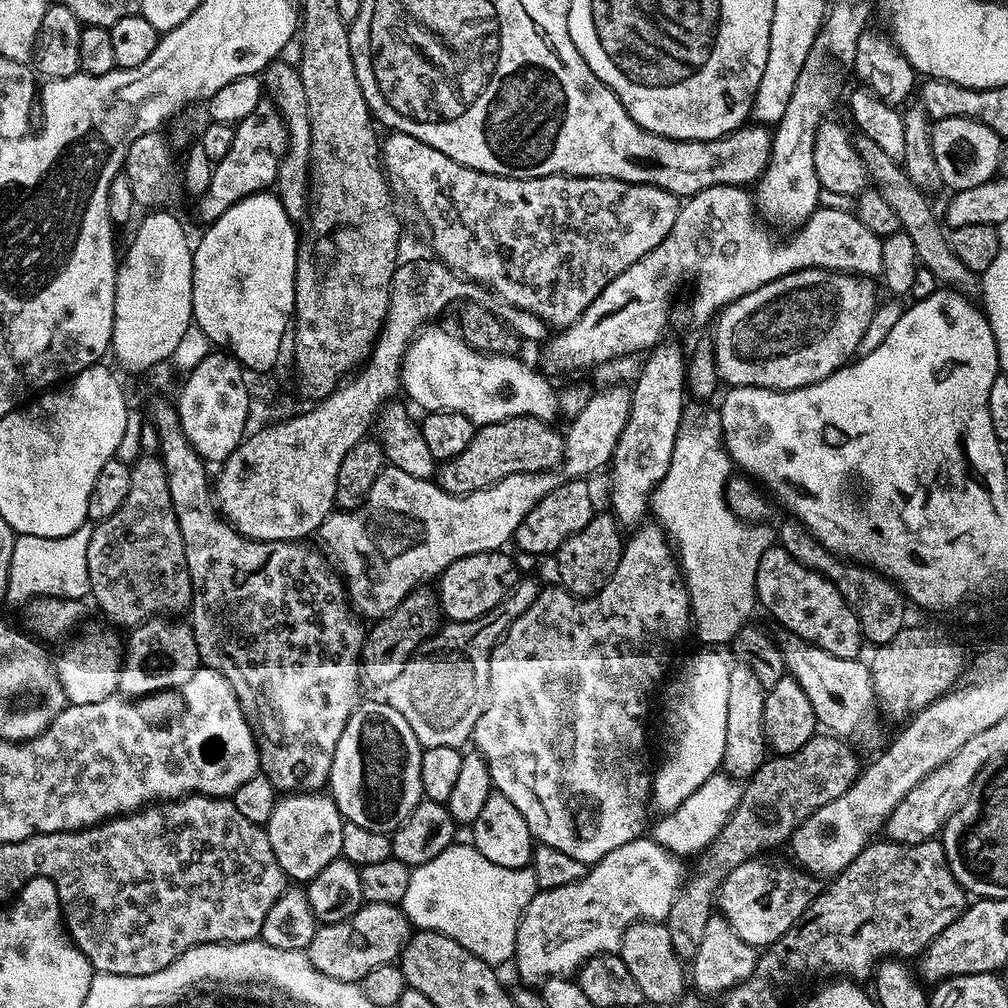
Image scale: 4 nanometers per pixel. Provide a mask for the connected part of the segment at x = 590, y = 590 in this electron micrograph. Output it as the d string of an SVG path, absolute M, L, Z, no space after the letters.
M611 514L593 515L592 521L578 534L566 538L562 546L554 553L556 559L556 572L560 575L559 583L572 595L578 597L595 596L602 590L602 586L618 570L620 555L624 553L625 537L620 537L621 525Z

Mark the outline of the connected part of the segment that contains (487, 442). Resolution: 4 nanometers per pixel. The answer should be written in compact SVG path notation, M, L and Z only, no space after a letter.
M519 416L503 420L500 424L485 424L477 427L474 438L462 454L443 461L438 468L438 483L442 490L455 496L465 496L491 484L498 483L510 474L526 474L527 472L551 472L559 469L561 460L564 459L564 437L552 429L553 425L547 420L539 420L537 416Z

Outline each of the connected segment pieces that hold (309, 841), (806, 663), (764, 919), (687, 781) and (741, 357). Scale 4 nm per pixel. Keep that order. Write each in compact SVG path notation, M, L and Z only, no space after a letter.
M323 791L281 795L274 806L274 814L270 814L266 831L274 858L278 858L278 866L282 866L285 877L292 882L307 882L318 874L318 870L341 859L342 826L345 822L331 795Z
M780 630L777 633L774 639L782 650L787 675L793 676L805 691L806 698L810 698L817 725L831 735L847 740L857 749L879 749L884 732L880 729L882 713L876 702L871 667L865 661L863 664L860 658L834 658L834 654L826 654L826 650L798 638L798 634L793 632Z
M753 858L736 864L720 883L714 901L719 915L734 926L734 934L750 947L767 950L814 902L822 890L822 884L811 872L804 871L795 863L767 864L764 858Z
M700 650L684 664L684 669L671 677L672 685L664 692L664 724L668 727L668 745L664 748L664 761L660 769L655 769L652 778L650 804L657 813L673 812L706 778L717 775L721 771L726 754L726 710L728 709L728 691L730 690L730 660L720 650Z
M807 268L801 272L791 272L785 276L779 276L774 282L770 282L766 286L762 286L742 298L738 298L733 304L726 305L726 307L720 309L718 315L715 317L716 337L711 337L710 340L712 351L716 353L717 377L723 383L725 380L725 385L733 388L754 386L755 388L772 388L776 392L794 390L802 386L810 386L819 380L825 380L827 376L834 374L839 368L849 363L858 353L859 342L862 340L862 336L870 324L871 316L875 314L878 305L876 288L872 284L875 283L871 279L863 276L850 276L847 272L828 272L824 268Z

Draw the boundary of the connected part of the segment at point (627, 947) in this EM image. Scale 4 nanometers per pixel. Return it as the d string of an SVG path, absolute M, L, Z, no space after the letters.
M639 920L632 924L620 939L619 953L626 970L630 970L634 982L644 995L645 1001L652 1004L675 1005L686 992L686 964L674 950L670 942L670 930L667 923L659 920Z

